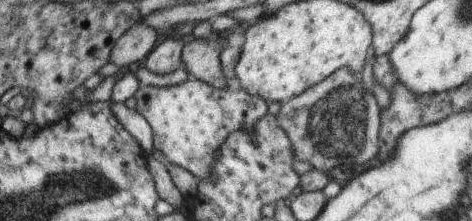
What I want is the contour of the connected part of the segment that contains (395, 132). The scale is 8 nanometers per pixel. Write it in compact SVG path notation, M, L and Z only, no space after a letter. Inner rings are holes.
M395 82L391 87L389 103L380 111L380 131L379 139L381 139L381 151L377 151L377 159L379 161L389 161L393 157L393 145L395 139L401 137L405 131L419 127L419 125L431 125L437 123L441 119L445 119L449 113L449 99L447 99L447 91L439 94L416 94L409 91L404 83ZM443 105L443 117L439 117ZM437 117L437 119L435 119Z

